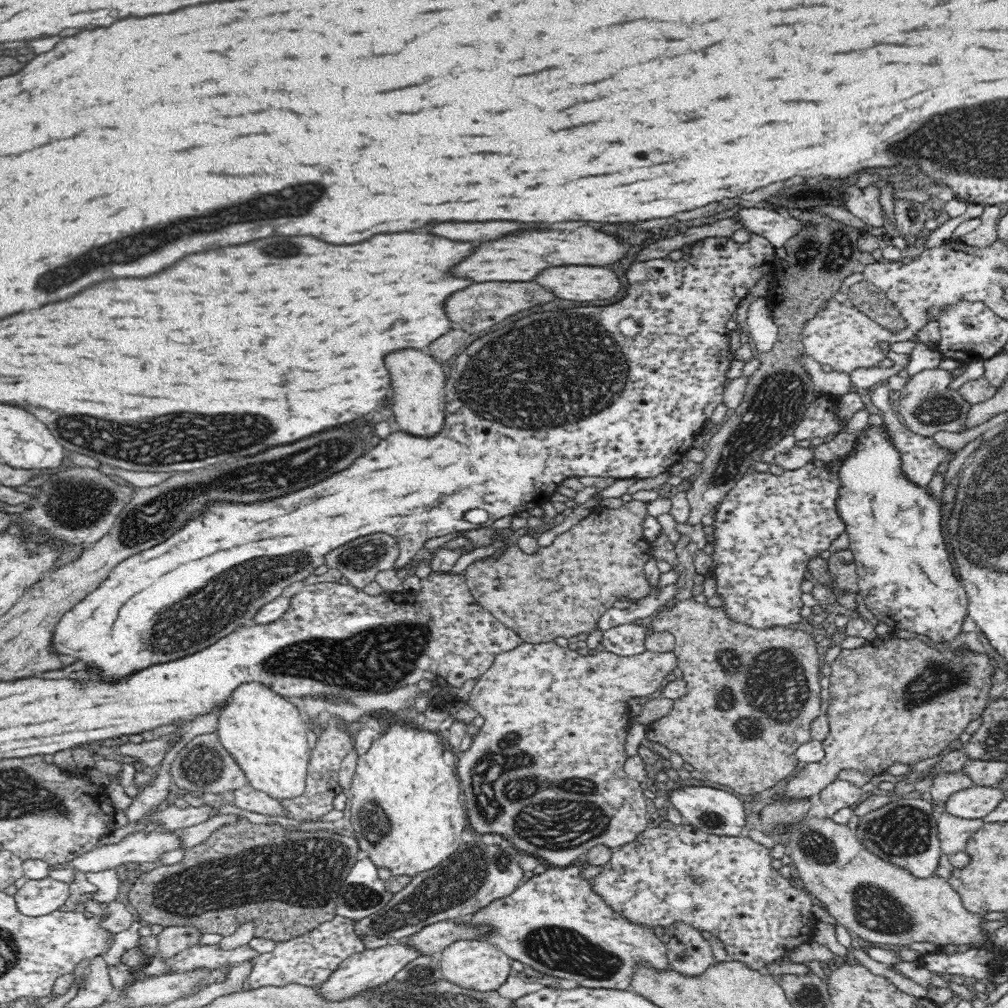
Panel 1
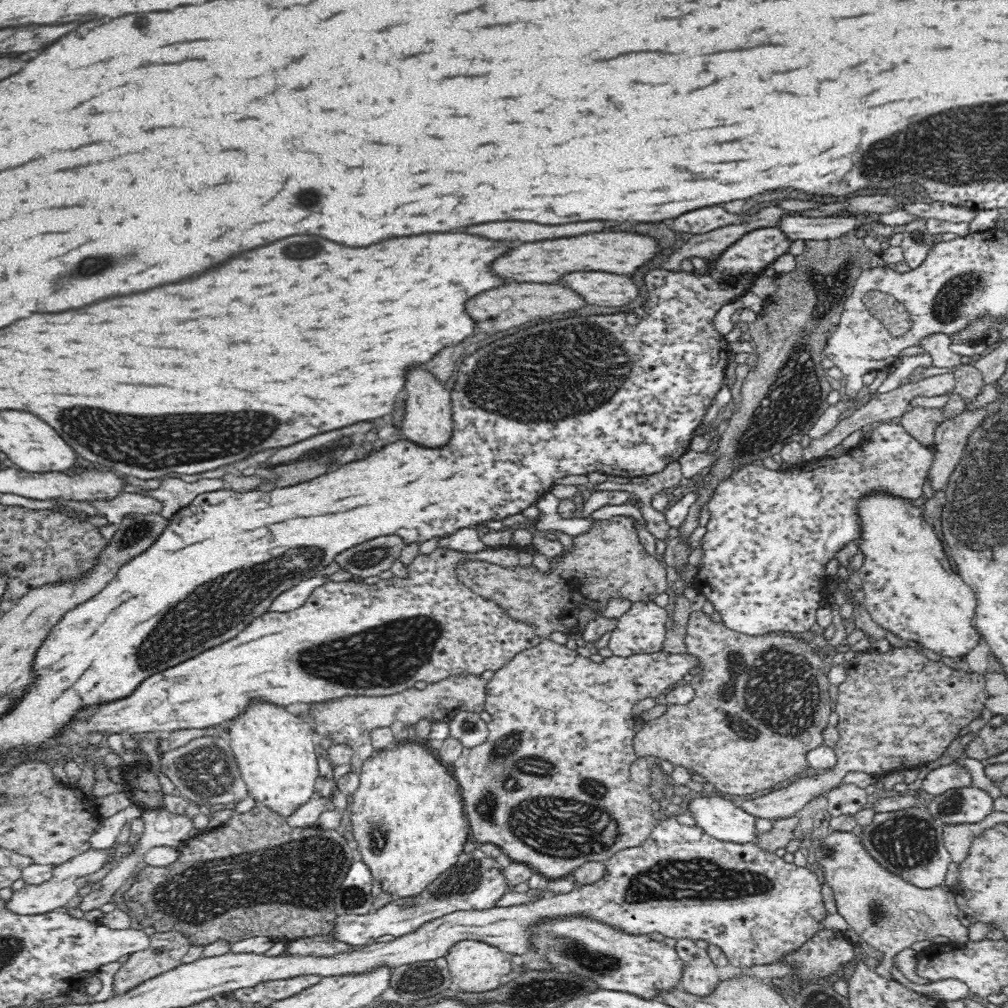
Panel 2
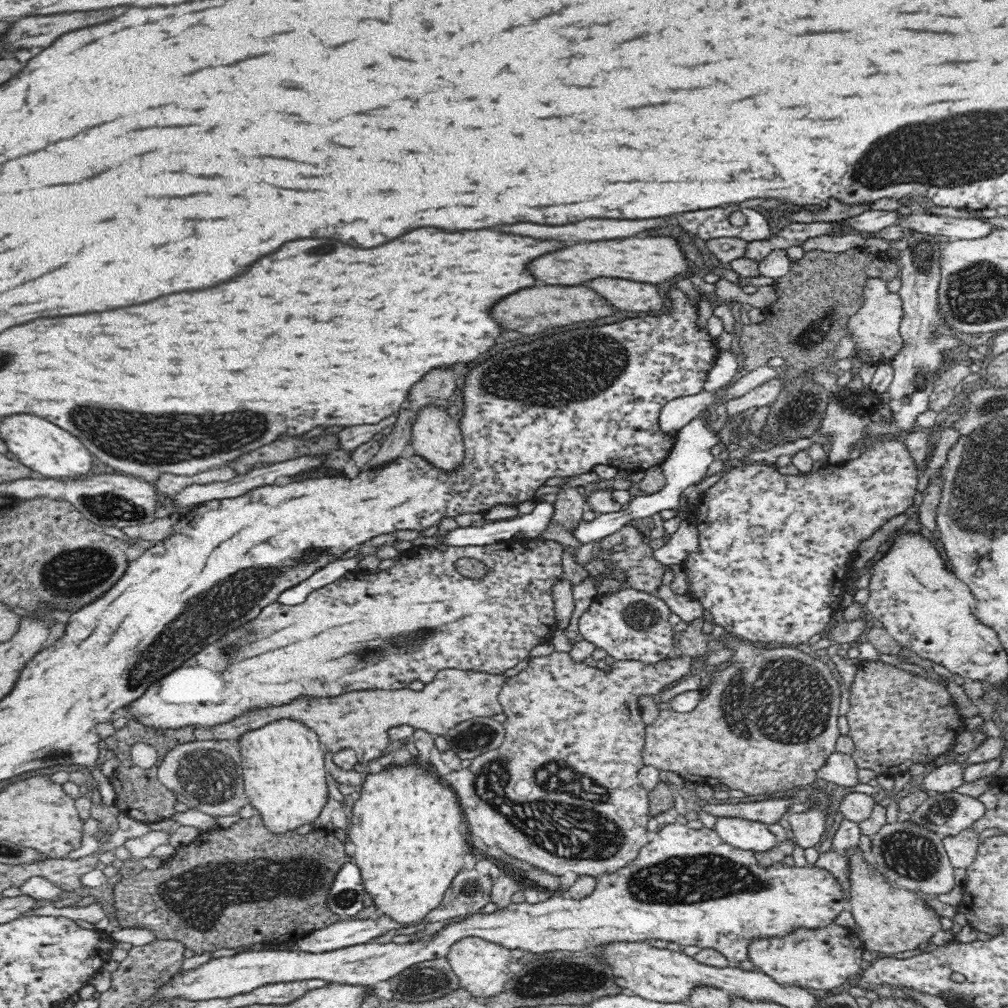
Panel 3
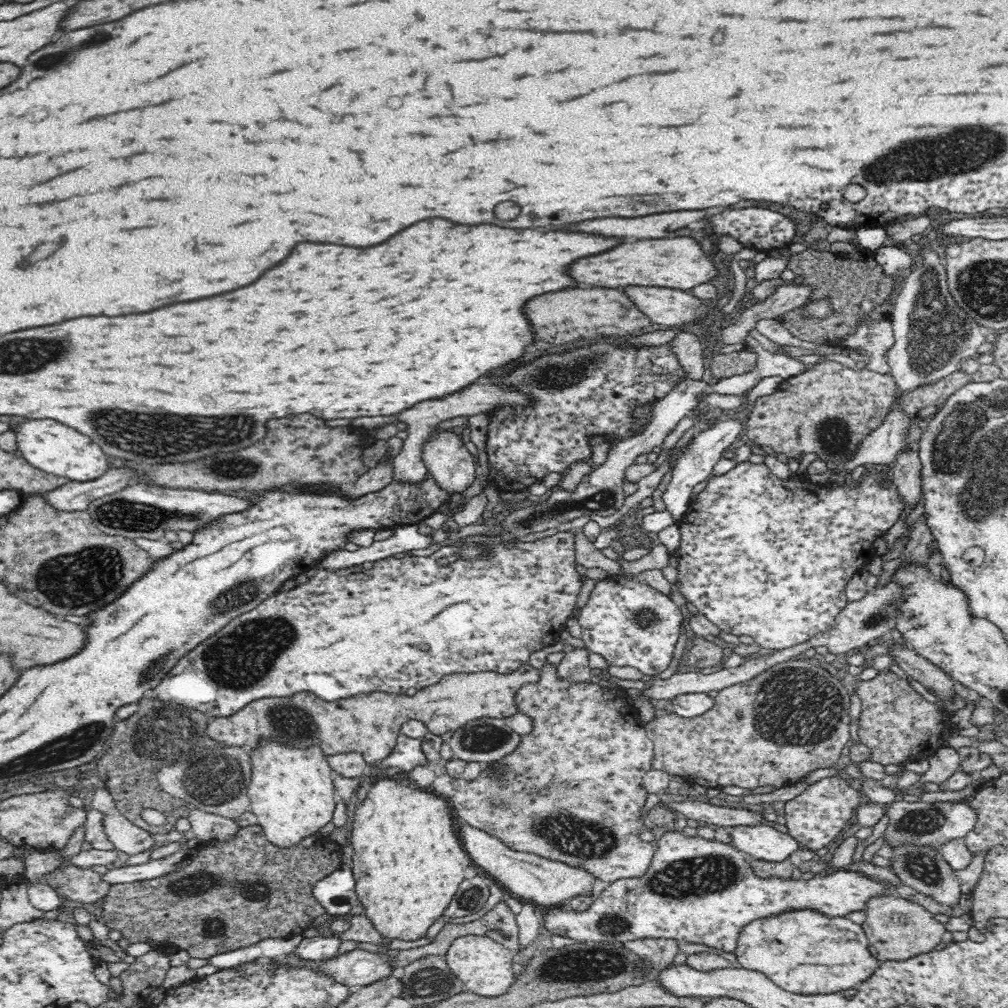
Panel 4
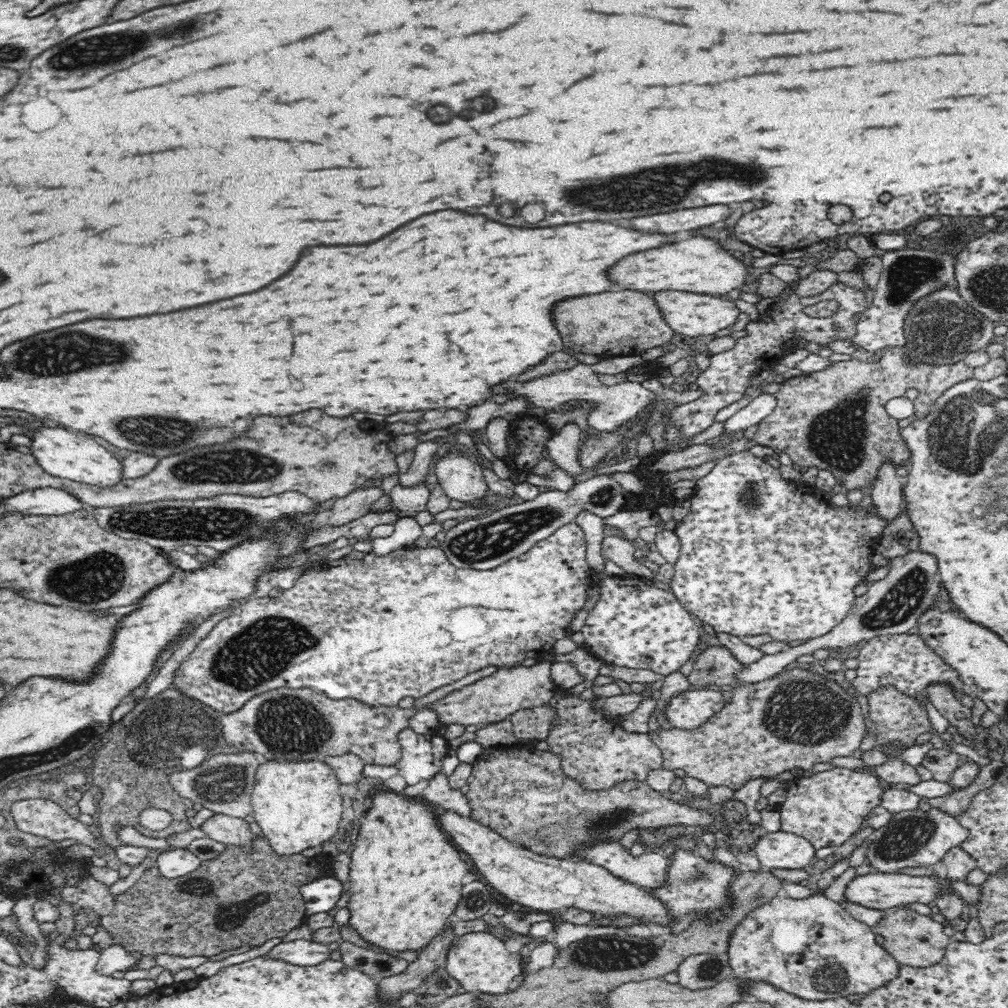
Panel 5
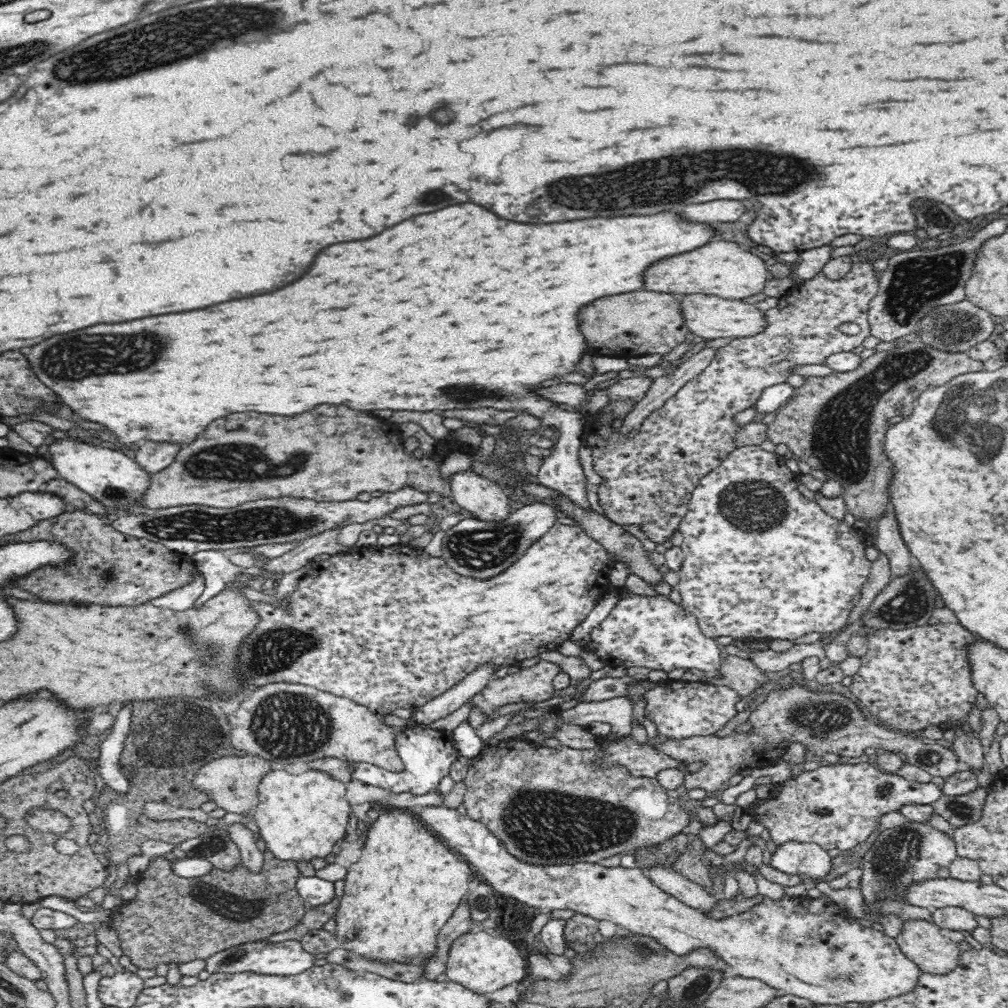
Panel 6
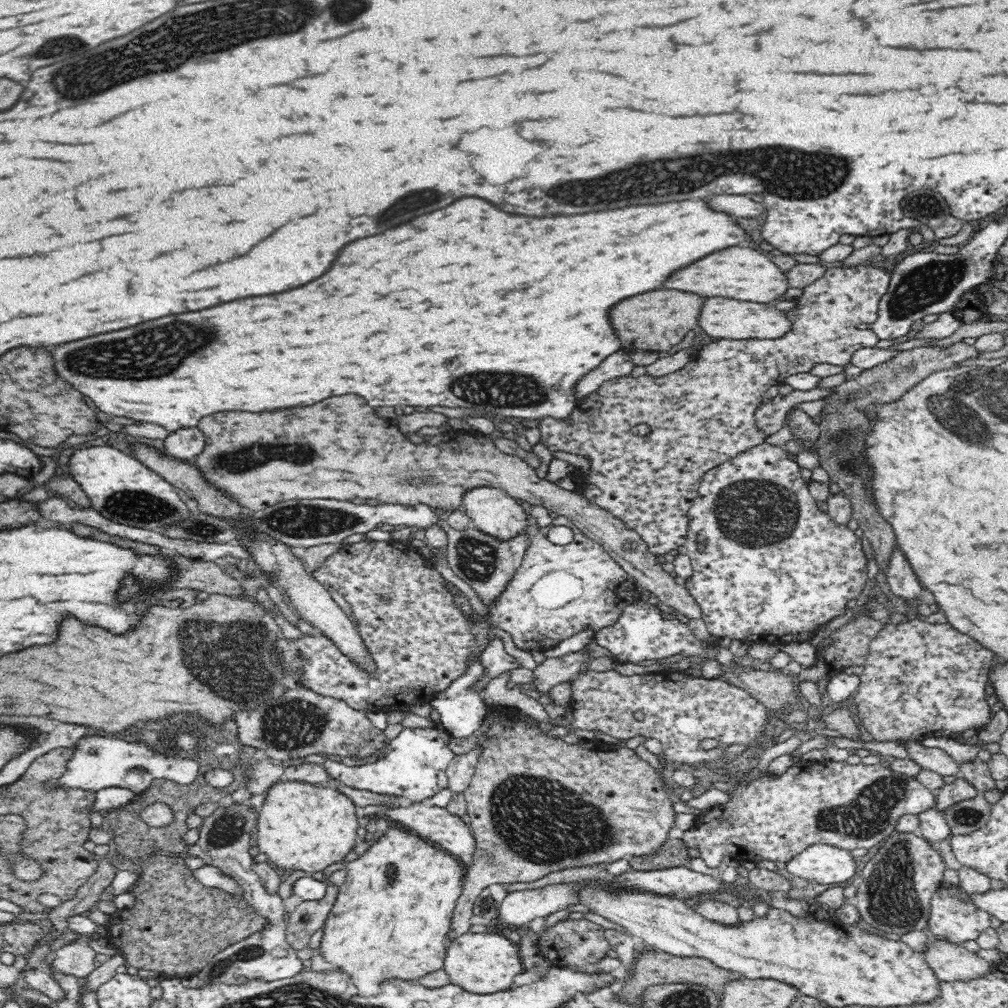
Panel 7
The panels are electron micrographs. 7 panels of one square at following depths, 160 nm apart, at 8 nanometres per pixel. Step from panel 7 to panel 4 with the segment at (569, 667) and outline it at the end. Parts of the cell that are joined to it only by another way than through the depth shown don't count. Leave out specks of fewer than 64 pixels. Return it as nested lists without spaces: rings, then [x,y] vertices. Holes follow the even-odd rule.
[[[524,664],[519,670],[506,675],[491,671],[447,674],[437,684],[420,689],[414,696],[374,692],[366,695],[358,694],[334,702],[323,701],[310,692],[302,692],[284,698],[270,697],[249,702],[238,713],[231,716],[211,718],[206,728],[206,735],[217,743],[221,742],[228,746],[240,746],[247,749],[256,748],[258,740],[263,736],[263,738],[277,740],[278,742],[291,742],[294,746],[301,746],[302,748],[317,744],[326,755],[330,756],[358,752],[367,763],[376,762],[376,760],[383,761],[387,756],[390,756],[390,752],[395,750],[394,746],[396,746],[397,736],[400,735],[402,724],[410,722],[410,720],[420,720],[429,732],[442,738],[446,732],[452,732],[478,718],[506,719],[517,714],[518,707],[514,705],[516,692],[524,684],[534,683],[538,680],[538,670],[530,664]]]

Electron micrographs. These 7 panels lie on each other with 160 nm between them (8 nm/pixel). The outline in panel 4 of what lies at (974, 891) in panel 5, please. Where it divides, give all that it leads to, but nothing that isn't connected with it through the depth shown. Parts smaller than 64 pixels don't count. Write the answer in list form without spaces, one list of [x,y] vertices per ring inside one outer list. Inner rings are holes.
[[[670,830],[658,839],[650,866],[642,876],[610,882],[586,910],[546,907],[540,924],[551,934],[566,935],[574,943],[624,943],[644,938],[657,938],[663,943],[672,938],[734,953],[740,931],[752,921],[806,909],[830,918],[846,917],[850,912],[863,911],[872,896],[888,893],[882,883],[844,869],[810,879],[762,878],[753,871],[750,860],[749,854],[730,843]]]

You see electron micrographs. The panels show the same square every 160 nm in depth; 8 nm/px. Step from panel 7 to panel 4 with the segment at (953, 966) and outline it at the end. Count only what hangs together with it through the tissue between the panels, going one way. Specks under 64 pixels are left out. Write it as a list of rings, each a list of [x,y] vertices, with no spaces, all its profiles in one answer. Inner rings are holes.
[[[888,893],[876,894],[876,896],[869,898],[863,911],[866,913],[866,918],[864,918],[864,922],[860,926],[866,934],[869,944],[876,948],[877,959],[879,961],[906,960],[906,958],[912,958],[918,954],[930,952],[935,945],[940,944],[942,935],[945,933],[945,924],[934,919],[932,912],[926,910],[918,903],[910,902],[905,898],[898,898]]]

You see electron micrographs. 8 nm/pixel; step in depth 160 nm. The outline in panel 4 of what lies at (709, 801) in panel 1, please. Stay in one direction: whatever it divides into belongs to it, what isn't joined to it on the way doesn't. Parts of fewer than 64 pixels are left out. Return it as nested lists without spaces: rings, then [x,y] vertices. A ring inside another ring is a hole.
[[[742,825],[727,828],[730,842],[758,860],[780,862],[798,850],[798,841],[771,825]]]

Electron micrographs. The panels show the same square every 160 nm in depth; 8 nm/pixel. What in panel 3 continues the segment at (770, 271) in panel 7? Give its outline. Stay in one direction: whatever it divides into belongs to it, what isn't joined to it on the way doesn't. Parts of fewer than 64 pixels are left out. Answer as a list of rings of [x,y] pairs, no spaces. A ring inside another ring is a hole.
[[[632,236],[632,238],[616,238],[616,240],[602,240],[602,242],[582,242],[568,248],[560,248],[556,252],[538,256],[530,262],[528,270],[536,280],[552,286],[576,286],[606,276],[608,278],[624,278],[626,280],[658,284],[664,280],[672,280],[680,274],[687,274],[691,266],[686,264],[684,251],[680,249],[674,238],[654,238],[654,236]]]

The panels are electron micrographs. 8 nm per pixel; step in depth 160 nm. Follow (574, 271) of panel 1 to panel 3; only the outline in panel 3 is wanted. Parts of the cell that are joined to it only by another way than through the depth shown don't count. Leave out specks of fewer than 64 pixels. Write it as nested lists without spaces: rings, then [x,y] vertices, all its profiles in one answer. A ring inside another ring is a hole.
[[[608,277],[596,278],[583,284],[598,293],[616,310],[632,310],[648,314],[664,310],[664,298],[654,284]]]

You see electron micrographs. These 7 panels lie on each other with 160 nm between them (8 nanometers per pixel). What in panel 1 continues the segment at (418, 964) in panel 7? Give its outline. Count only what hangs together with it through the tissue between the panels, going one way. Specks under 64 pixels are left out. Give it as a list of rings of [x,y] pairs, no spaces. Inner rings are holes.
[[[394,716],[370,748],[357,757],[356,772],[349,790],[351,824],[360,850],[366,850],[378,868],[390,868],[394,876],[405,874],[413,877],[438,866],[462,844],[462,832],[469,824],[465,806],[458,802],[462,798],[455,765],[444,755],[448,748],[443,735],[423,730],[419,719]]]

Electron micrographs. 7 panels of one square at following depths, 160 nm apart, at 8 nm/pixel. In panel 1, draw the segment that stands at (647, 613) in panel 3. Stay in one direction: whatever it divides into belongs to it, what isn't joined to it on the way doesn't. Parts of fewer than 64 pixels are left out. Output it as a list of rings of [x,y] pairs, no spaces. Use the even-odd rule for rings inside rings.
[[[646,621],[641,626],[635,623],[612,626],[603,631],[601,643],[610,653],[632,657],[646,651],[644,640],[650,631]]]

